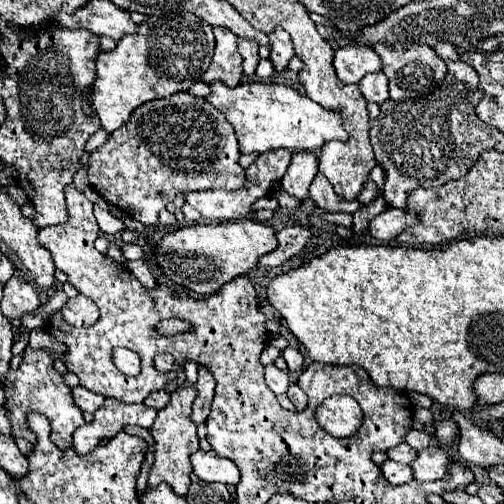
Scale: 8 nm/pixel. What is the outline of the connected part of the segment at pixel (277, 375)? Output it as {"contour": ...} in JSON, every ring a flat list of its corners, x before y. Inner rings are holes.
{"contour":[[267,365,267,367,265,367,265,381,267,381,269,389,271,389,275,395,287,393,287,389,289,389,289,373,277,369,275,365]]}

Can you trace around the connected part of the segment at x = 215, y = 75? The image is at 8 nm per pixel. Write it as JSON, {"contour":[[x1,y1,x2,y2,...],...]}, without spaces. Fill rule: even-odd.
{"contour":[[215,27,215,49,211,67,203,75,203,83,223,81,229,87,237,87,243,77,241,55,237,53,237,35,225,27]]}

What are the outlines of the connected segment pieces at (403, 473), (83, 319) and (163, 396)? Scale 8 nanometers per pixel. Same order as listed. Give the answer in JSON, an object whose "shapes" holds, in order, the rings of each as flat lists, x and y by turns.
{"shapes":[[[389,459,381,465,381,473,393,485,403,485,403,483,413,479,413,473,411,473,409,465,401,465,401,463,395,463,395,461,389,461]],[[77,295,75,299,69,299,63,309,59,309,61,317,65,319,65,323,73,325,73,327,89,327,97,321,97,305,85,297,85,295]],[[165,389,151,393,151,395,149,395,149,397,143,401,143,405,153,407,153,409,157,409,157,411,159,411,159,407,165,407,167,403,169,403,169,393,167,393]]]}

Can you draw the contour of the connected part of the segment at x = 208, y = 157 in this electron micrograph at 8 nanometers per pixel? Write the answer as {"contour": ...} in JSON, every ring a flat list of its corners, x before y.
{"contour":[[177,93,171,95,169,99,157,99,153,103,143,103,141,107,137,107,137,111,133,111,133,119,129,119,129,123,125,127,121,127,121,131,113,131,113,135,109,135,107,143,101,145,97,151,93,151,89,155,89,163,87,163,87,173,89,173,89,185,111,205,115,205,117,209,121,209,123,213,131,215,133,219,137,219,143,225,155,225,159,221,159,211,165,209,169,203,173,203,173,199,179,193,185,191,205,191,205,189,225,189,225,191,235,191,239,187,245,185,245,173,243,167,239,167,239,143,235,137,235,131,231,127,231,123,227,123,225,115,221,115,221,111,213,111,213,107,201,99,201,97,193,97,189,93]]}

